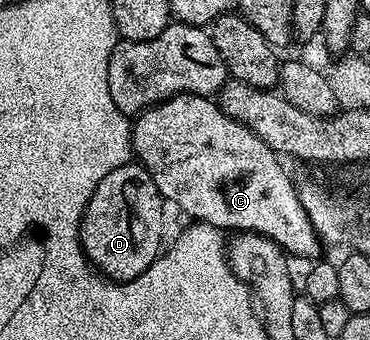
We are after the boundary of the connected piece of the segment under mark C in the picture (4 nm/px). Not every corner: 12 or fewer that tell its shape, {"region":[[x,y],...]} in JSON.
{"region":[[213,98],[133,120],[167,204],[224,233],[324,250],[283,160]]}

